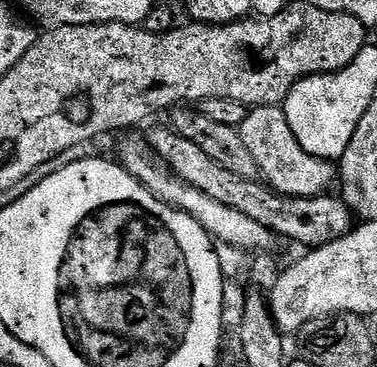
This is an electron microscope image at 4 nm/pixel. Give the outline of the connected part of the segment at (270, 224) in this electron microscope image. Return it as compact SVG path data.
M168 127L154 130L151 147L160 159L185 179L186 184L211 194L211 198L219 202L239 209L249 218L255 218L255 222L267 226L270 232L278 237L286 236L297 244L306 244L304 246L306 249L312 250L327 242L335 242L352 232L355 227L355 216L350 205L336 195L284 196L281 192L273 191L261 180L241 178L239 174L225 170L223 166L213 162L195 142L181 137L179 133Z

